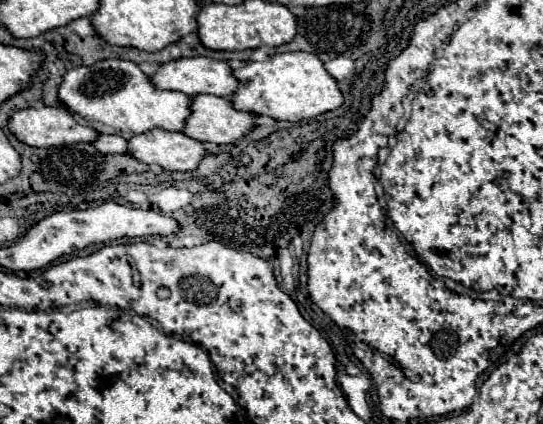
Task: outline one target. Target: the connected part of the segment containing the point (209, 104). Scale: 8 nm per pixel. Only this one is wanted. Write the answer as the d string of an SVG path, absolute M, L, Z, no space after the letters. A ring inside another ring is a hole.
M195 95L185 135L203 143L235 143L257 125L257 115L239 111L229 99L217 95Z

